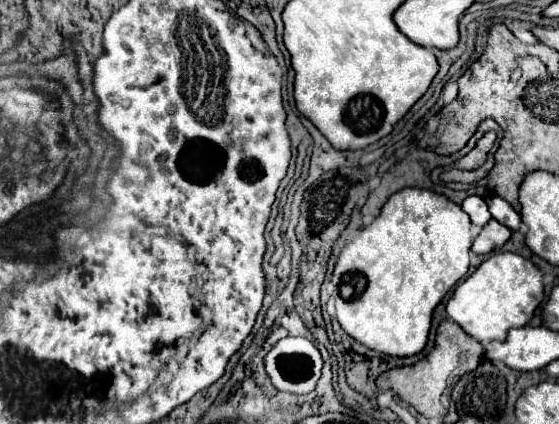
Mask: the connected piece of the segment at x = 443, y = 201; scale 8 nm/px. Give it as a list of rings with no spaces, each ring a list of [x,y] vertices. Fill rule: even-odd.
[[[406,187],[390,195],[380,215],[364,227],[340,253],[332,281],[336,283],[336,319],[342,329],[362,345],[396,357],[408,357],[424,349],[432,311],[442,297],[468,273],[468,253],[472,245],[470,217],[460,205],[440,193]]]

